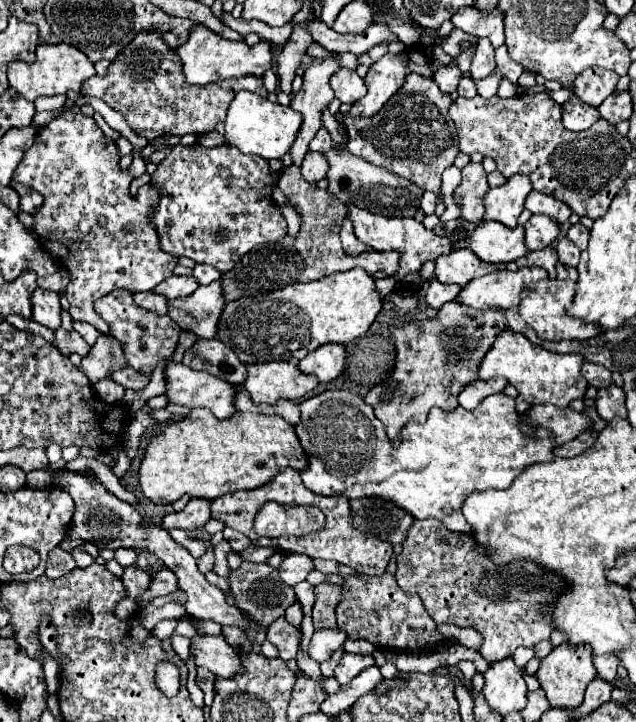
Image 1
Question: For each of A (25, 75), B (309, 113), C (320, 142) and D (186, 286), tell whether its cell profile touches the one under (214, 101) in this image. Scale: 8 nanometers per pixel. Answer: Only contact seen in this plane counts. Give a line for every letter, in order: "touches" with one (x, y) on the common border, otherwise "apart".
A: touches (84, 80)
B: apart
C: apart
D: apart

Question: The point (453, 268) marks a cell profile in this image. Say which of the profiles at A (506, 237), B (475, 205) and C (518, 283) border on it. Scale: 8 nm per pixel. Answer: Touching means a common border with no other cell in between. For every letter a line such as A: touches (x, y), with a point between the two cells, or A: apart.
A: touches (483, 260)
B: apart
C: touches (482, 276)

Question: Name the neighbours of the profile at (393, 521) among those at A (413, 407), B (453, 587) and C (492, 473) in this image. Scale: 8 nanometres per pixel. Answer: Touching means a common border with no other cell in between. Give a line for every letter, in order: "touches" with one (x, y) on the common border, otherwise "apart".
A: apart
B: touches (408, 532)
C: touches (387, 500)

